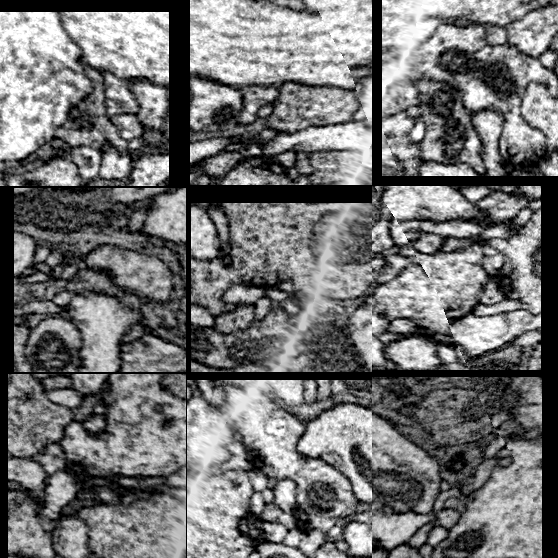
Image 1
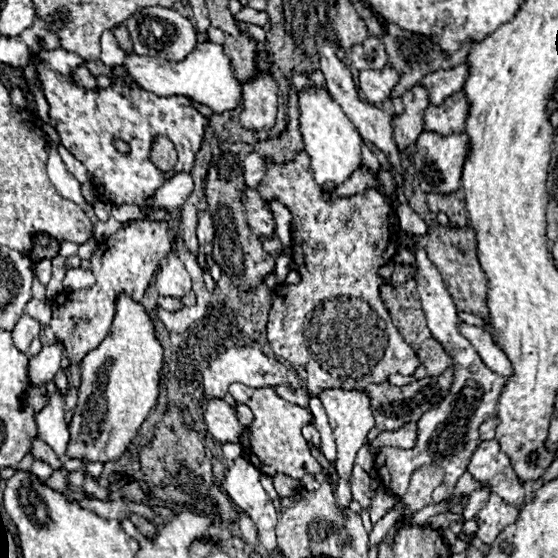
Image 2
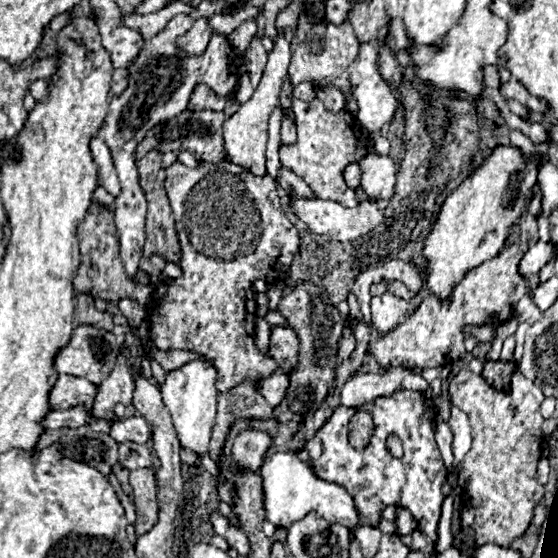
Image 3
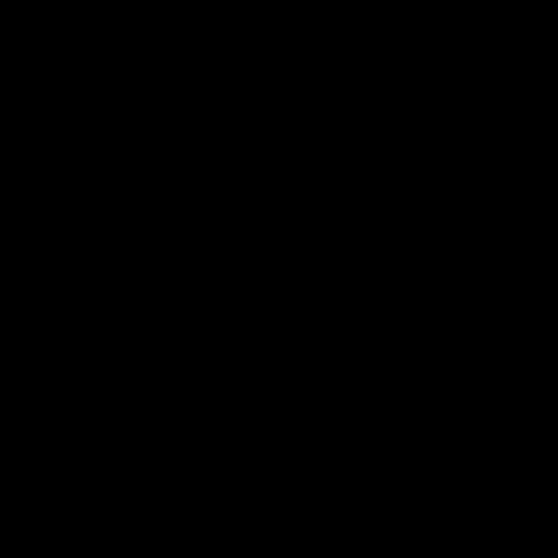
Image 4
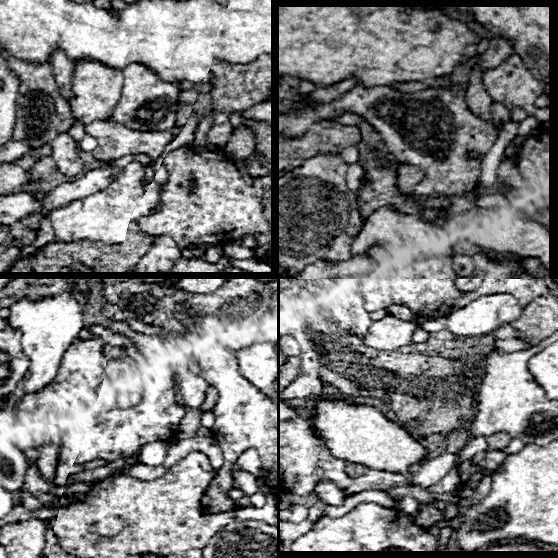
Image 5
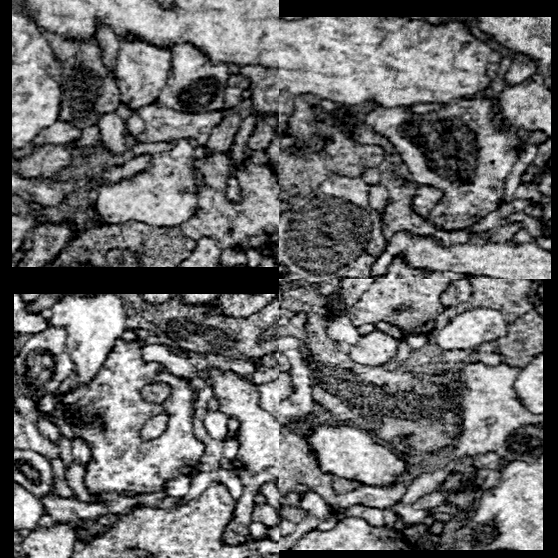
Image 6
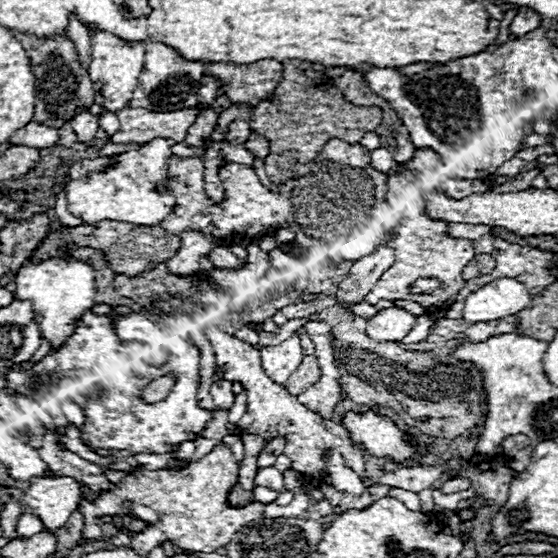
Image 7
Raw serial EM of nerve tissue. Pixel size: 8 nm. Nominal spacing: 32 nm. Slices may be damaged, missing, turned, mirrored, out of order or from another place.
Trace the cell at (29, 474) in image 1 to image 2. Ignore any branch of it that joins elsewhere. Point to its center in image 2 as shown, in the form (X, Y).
(18, 15)

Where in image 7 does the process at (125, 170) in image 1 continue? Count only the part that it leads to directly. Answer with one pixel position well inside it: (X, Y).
(86, 126)

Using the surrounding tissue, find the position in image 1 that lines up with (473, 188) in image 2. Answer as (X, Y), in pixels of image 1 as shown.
(244, 75)

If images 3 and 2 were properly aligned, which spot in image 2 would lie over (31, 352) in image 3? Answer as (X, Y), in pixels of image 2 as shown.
(496, 149)

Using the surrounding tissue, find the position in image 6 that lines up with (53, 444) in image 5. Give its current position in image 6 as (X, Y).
(82, 455)

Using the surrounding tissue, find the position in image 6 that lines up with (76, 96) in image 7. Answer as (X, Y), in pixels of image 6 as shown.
(100, 94)

